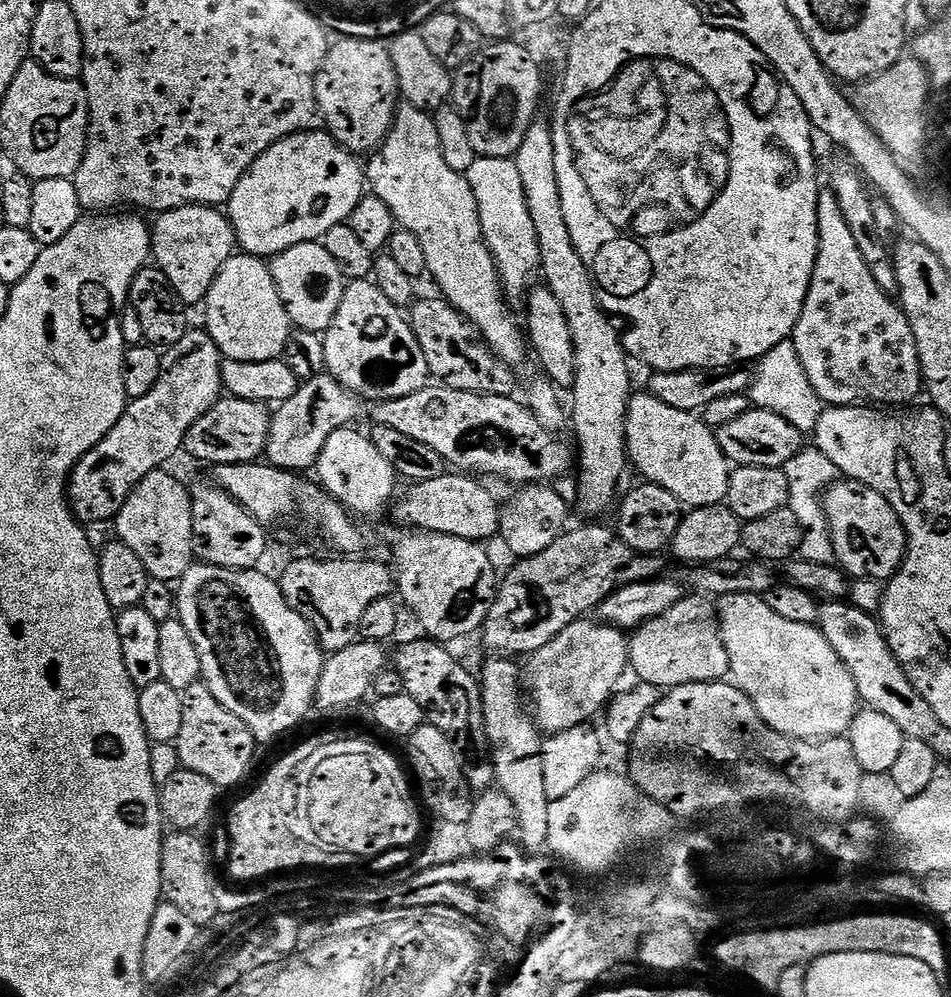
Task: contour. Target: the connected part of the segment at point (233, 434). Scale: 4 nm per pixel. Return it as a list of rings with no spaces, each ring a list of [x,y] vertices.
[[[237,396],[221,398],[213,408],[206,410],[206,414],[202,414],[202,418],[198,418],[198,422],[194,422],[194,426],[190,426],[184,439],[183,451],[209,466],[254,464],[265,455],[271,425],[272,412],[269,405]]]

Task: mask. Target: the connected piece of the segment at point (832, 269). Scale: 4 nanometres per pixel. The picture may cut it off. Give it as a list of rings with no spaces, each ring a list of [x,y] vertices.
[[[818,216],[818,238],[821,236],[824,236],[824,243],[818,242],[816,265],[806,302],[790,337],[798,350],[798,358],[802,358],[802,366],[806,366],[806,378],[810,378],[810,386],[818,390],[825,405],[837,408],[910,403],[916,395],[921,395],[922,381],[918,346],[904,309],[891,295],[883,292],[874,275],[870,274],[858,250],[858,243],[846,224],[846,218]]]

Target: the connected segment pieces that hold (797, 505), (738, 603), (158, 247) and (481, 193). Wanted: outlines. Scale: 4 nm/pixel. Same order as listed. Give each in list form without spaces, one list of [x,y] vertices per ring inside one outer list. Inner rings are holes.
[[[805,446],[800,449],[790,462],[783,466],[788,483],[787,508],[792,511],[794,518],[798,518],[798,526],[802,530],[799,559],[809,560],[815,564],[832,564],[834,560],[834,546],[832,545],[832,531],[824,513],[824,493],[841,479],[838,466],[822,454],[815,446]]]
[[[732,592],[718,600],[720,633],[730,658],[730,676],[737,688],[741,688],[758,710],[758,714],[775,732],[789,736],[791,740],[834,740],[843,737],[852,727],[852,719],[858,711],[858,697],[850,670],[838,658],[834,646],[815,624],[790,622],[774,614],[763,596],[751,596]]]
[[[191,204],[159,213],[151,225],[152,255],[155,267],[166,274],[174,286],[178,298],[185,306],[203,305],[208,291],[218,278],[222,266],[237,251],[236,232],[227,215],[219,207],[207,204]]]
[[[477,156],[466,175],[470,190],[474,190],[474,198],[478,202],[484,240],[500,271],[500,283],[509,297],[527,297],[538,280],[540,251],[534,218],[530,218],[530,206],[526,202],[526,190],[522,186],[522,174],[518,174],[516,161],[512,158]]]

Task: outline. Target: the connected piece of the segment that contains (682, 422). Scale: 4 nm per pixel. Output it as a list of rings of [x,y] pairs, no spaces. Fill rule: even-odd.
[[[644,390],[642,394],[633,395],[628,401],[628,417],[626,418],[626,438],[628,439],[628,459],[638,471],[644,475],[643,479],[649,484],[661,484],[666,490],[670,490],[670,494],[674,494],[680,499],[681,505],[687,506],[689,509],[700,507],[710,507],[712,505],[723,505],[728,494],[728,477],[730,475],[730,461],[720,449],[720,441],[715,431],[711,432],[706,425],[699,419],[701,418],[695,412],[687,412],[686,410],[674,410],[674,406],[666,406],[666,402],[662,402],[658,398],[654,398],[651,392]]]

